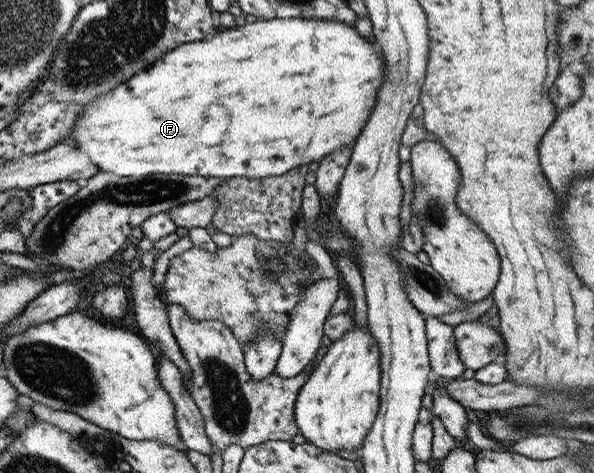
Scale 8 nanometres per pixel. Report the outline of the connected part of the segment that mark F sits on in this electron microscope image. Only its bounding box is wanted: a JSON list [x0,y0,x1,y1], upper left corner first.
[65,18,383,179]

